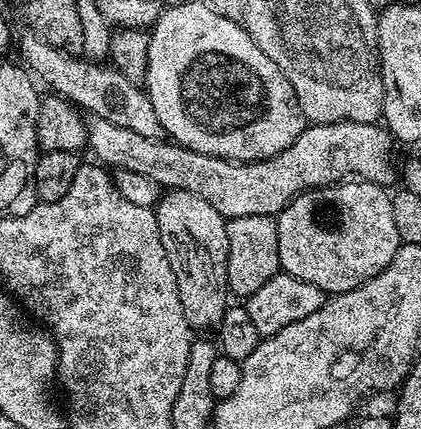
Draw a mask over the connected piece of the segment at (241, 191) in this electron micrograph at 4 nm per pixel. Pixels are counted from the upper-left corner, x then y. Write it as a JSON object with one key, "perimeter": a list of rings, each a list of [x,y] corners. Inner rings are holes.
{"perimeter":[[[95,116],[89,118],[86,130],[89,152],[94,152],[103,166],[148,175],[148,179],[166,191],[192,191],[192,195],[200,195],[204,203],[212,203],[212,207],[216,207],[216,211],[227,219],[244,215],[274,217],[288,207],[293,197],[299,197],[310,189],[337,185],[340,181],[367,181],[383,187],[390,187],[396,181],[396,142],[389,129],[378,123],[310,123],[292,147],[263,161],[229,161],[223,157],[204,155],[169,139],[147,139],[137,131],[116,127],[116,123],[108,123],[108,119]]]}

